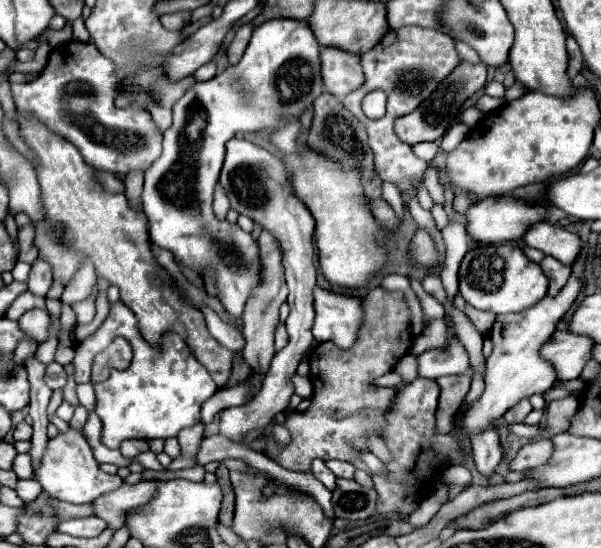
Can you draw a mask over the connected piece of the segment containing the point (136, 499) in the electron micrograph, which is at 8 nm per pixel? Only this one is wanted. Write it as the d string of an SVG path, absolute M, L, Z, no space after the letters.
M142 480L138 484L122 484L122 488L106 496L100 496L98 502L94 502L94 514L118 530L124 524L122 516L130 508L148 504L154 498L154 492L156 492L156 480L150 480L150 482Z

